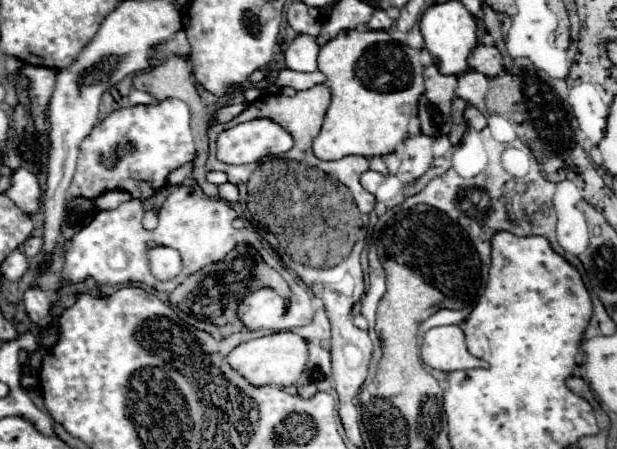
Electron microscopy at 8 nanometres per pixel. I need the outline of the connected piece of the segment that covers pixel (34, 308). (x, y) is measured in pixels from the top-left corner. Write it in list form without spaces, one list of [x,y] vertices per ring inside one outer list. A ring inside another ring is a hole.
[[[30,286],[24,292],[24,306],[28,316],[38,322],[40,326],[48,326],[50,324],[50,304],[52,300],[46,296],[44,290],[40,290],[38,286]]]

